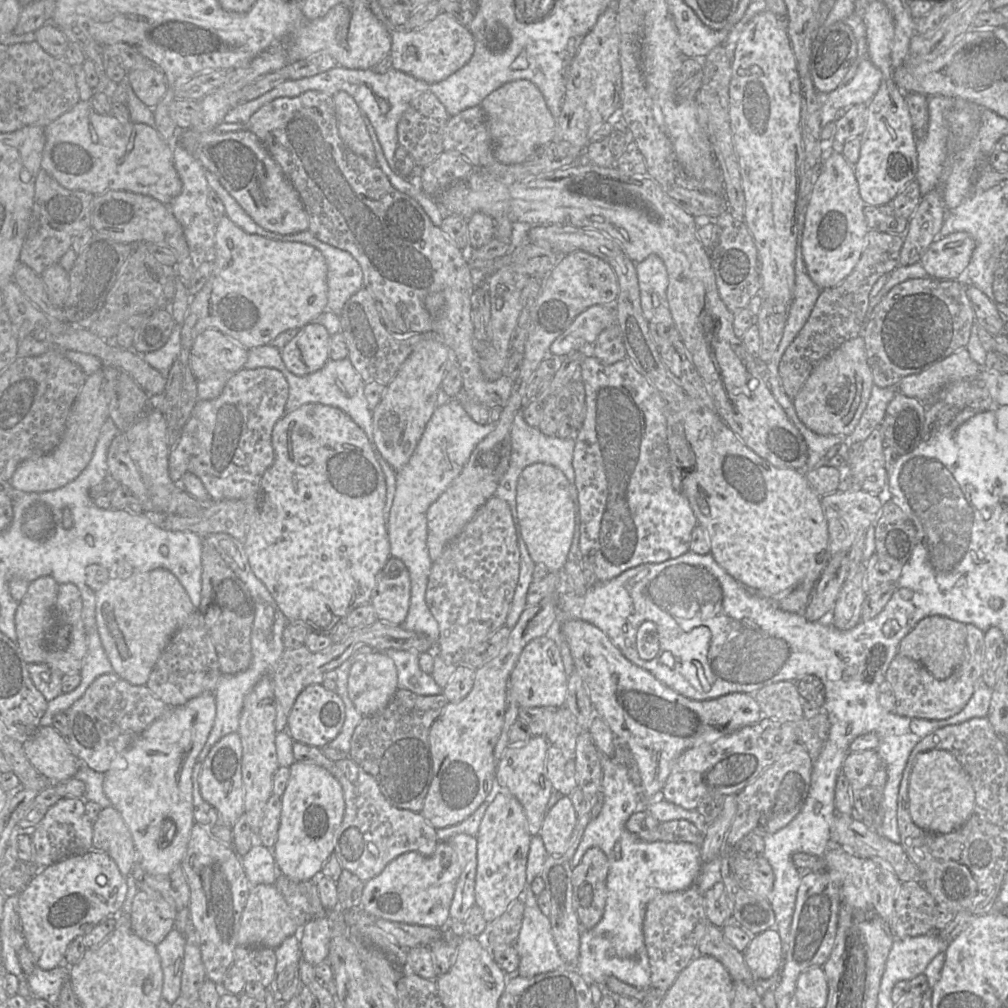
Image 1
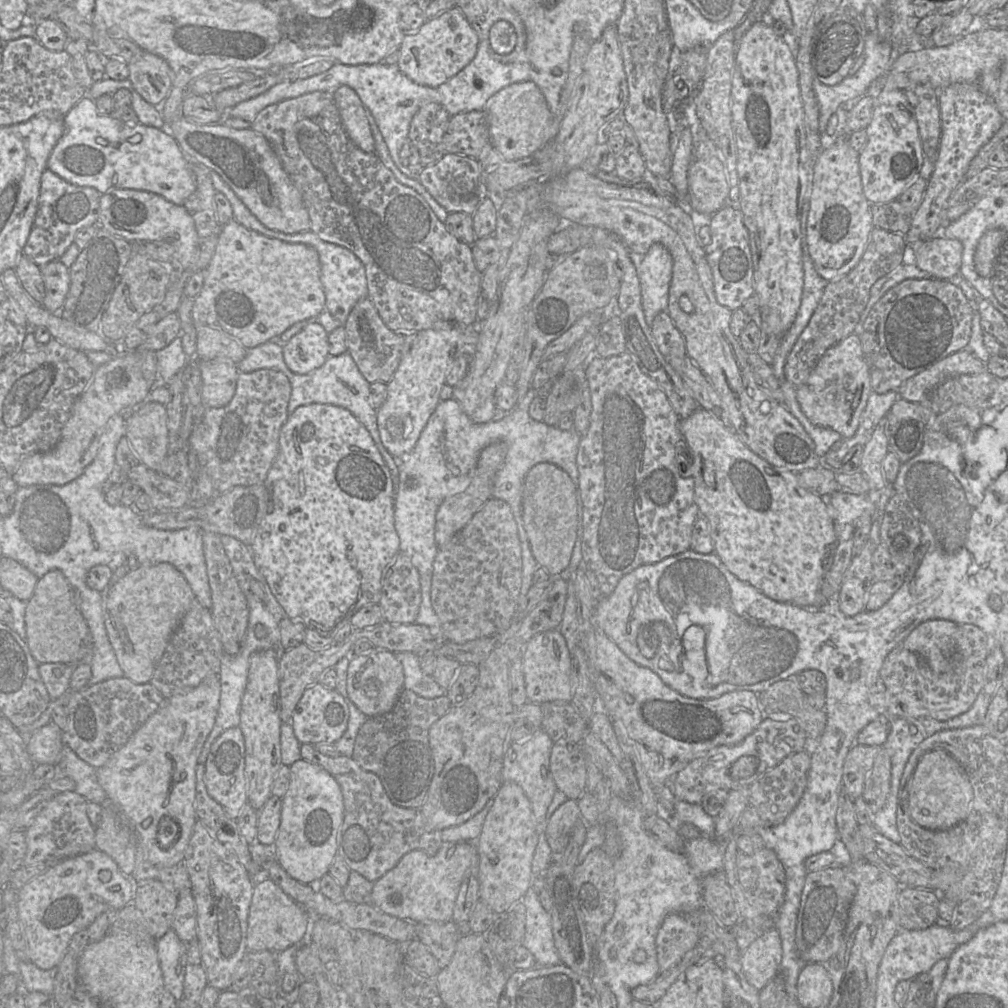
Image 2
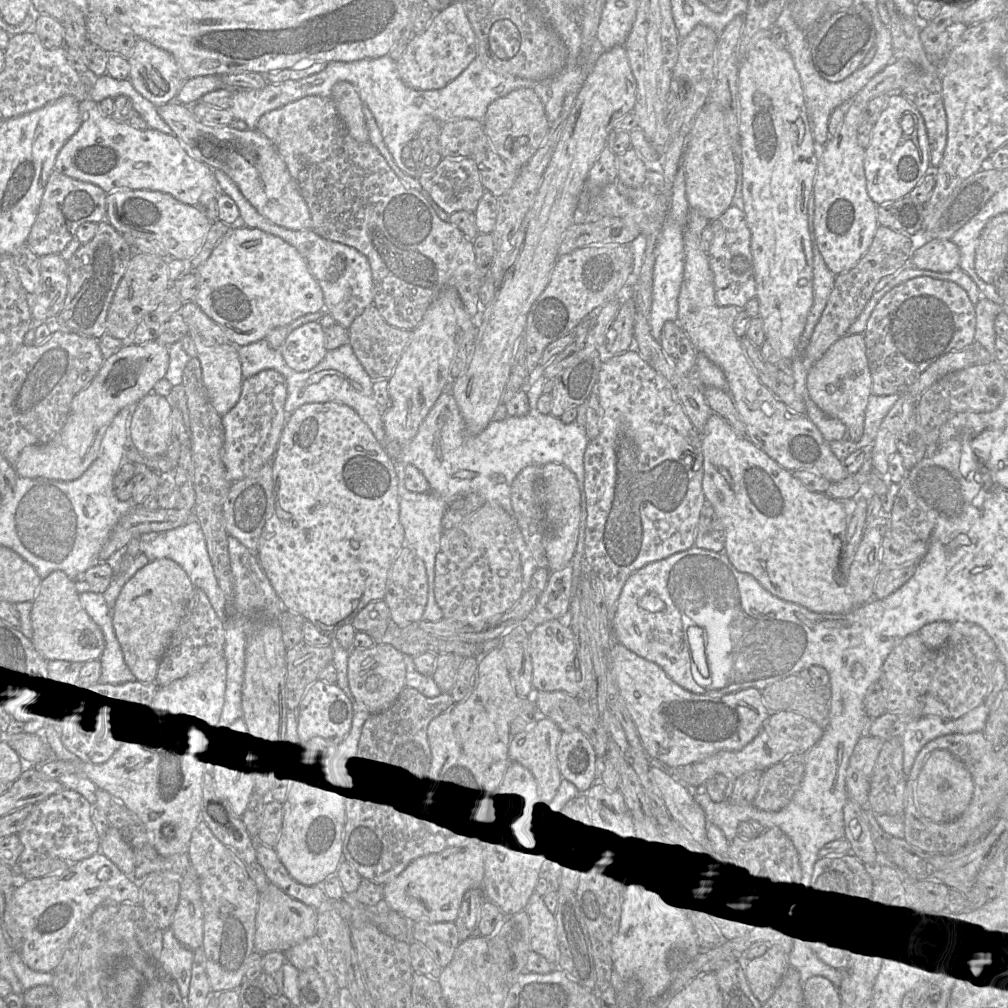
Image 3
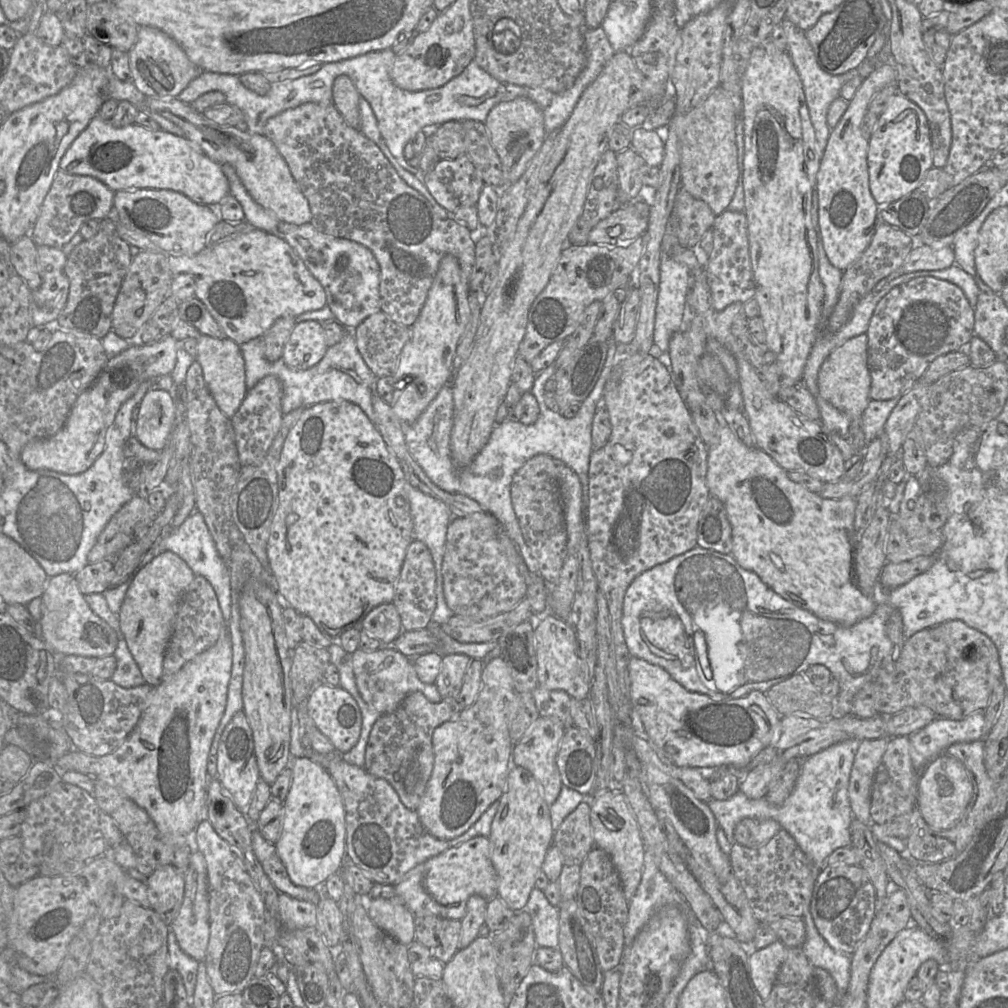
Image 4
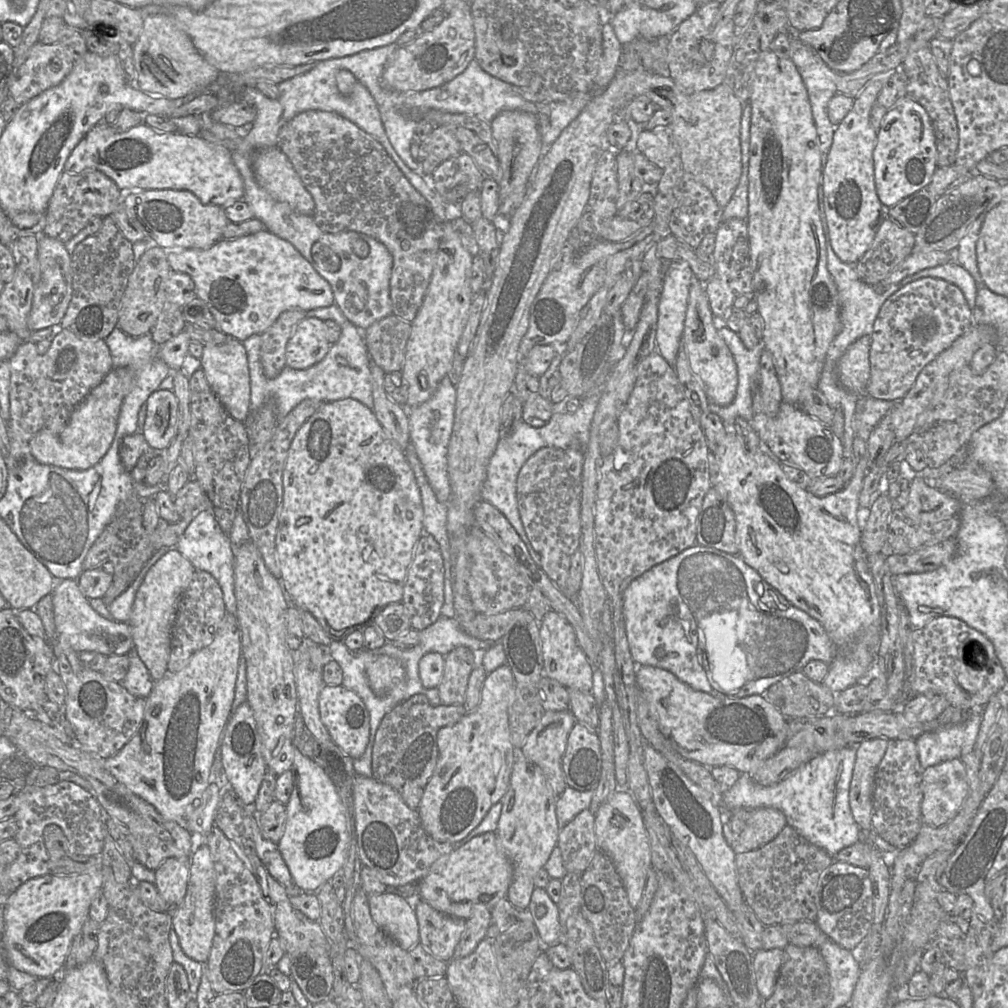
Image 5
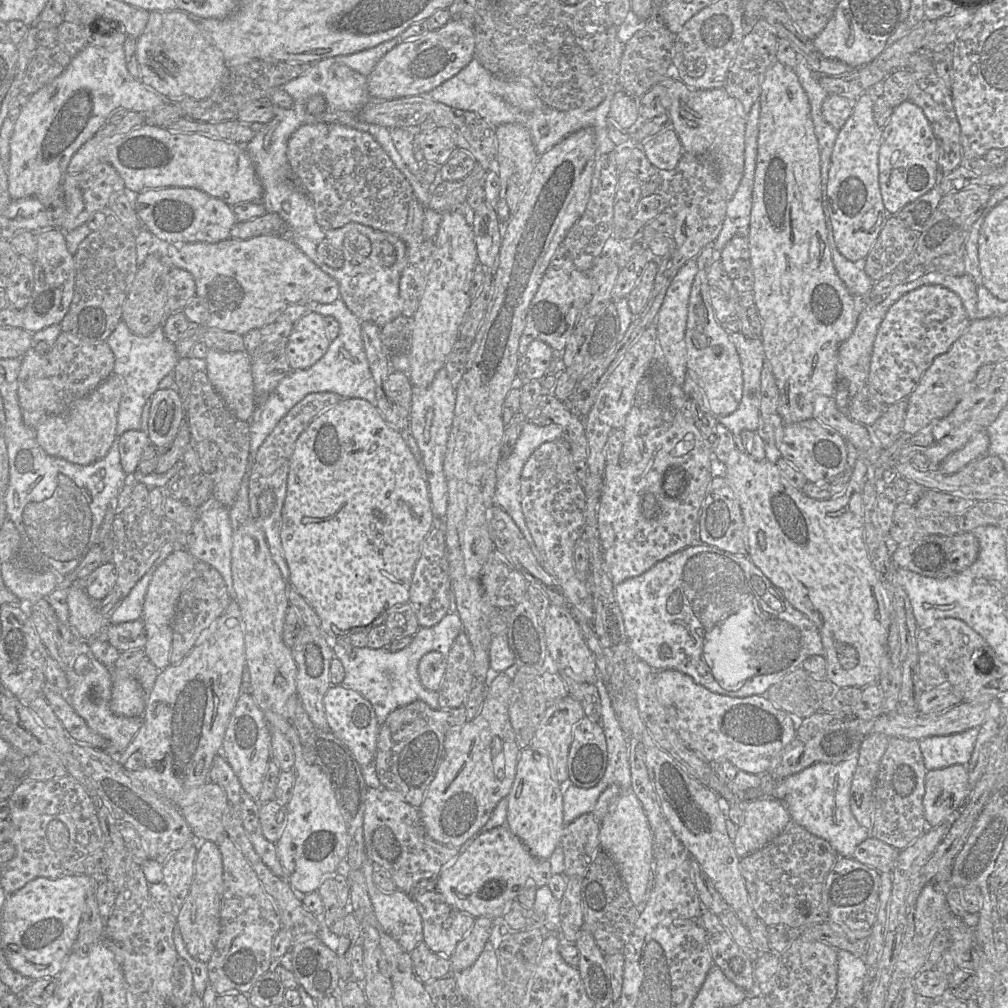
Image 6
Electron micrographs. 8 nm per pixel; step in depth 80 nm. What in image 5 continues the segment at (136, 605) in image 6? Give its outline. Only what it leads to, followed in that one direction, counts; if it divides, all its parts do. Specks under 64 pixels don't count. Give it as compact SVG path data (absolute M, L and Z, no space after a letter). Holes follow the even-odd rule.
M162 547L160 550L157 550L143 566L135 580L123 593L110 603L108 610L114 620L128 623L137 590L142 584L148 570L170 550L168 547Z

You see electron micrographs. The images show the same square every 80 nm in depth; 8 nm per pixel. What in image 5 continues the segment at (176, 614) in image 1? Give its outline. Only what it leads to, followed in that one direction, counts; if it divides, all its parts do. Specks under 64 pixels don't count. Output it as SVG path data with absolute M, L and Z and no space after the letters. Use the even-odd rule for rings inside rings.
M175 547L163 555L147 572L137 590L132 606L129 625L139 658L147 667L154 682L167 673L171 648L172 627L176 618L178 603L183 592L192 581L195 568Z

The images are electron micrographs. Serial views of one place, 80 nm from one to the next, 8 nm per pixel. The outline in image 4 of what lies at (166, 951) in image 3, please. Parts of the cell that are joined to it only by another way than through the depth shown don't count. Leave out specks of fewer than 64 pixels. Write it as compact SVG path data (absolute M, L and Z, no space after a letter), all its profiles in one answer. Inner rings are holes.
M170 929L167 936L167 946L168 967L169 969L176 970L180 973L188 996L188 1006L191 1006L199 961L196 961L181 950L175 933Z

